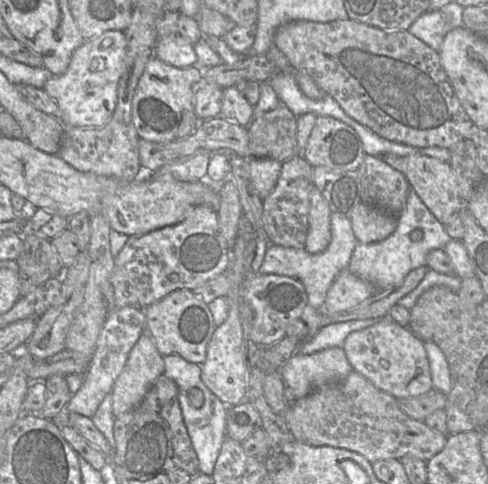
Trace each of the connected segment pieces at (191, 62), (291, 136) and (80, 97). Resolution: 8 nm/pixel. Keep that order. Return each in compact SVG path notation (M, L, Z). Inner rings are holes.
M179 33L158 38L153 55L178 68L197 65L197 55L193 45Z
M280 100L273 110L255 118L247 128L252 158L284 162L298 156L297 117Z
M109 30L96 38L85 40L74 50L66 71L48 79L44 90L59 106L61 122L65 127L101 127L110 121L117 105L118 83L125 58L125 32ZM100 57L105 61L105 69L92 71L92 61Z

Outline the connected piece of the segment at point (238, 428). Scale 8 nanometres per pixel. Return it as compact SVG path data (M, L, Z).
M245 400L238 405L231 406L226 416L226 435L244 441L254 430L261 428L262 420L254 406Z

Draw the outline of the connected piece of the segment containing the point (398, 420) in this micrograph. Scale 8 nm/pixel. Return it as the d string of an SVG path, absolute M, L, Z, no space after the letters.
M356 371L296 399L285 414L285 421L296 441L311 446L344 448L363 455L369 462L401 459L406 455L427 462L447 442L446 433L434 431L423 421L407 416L394 396L378 389Z

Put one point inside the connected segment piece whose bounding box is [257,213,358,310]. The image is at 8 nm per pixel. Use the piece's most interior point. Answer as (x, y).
(316, 272)

